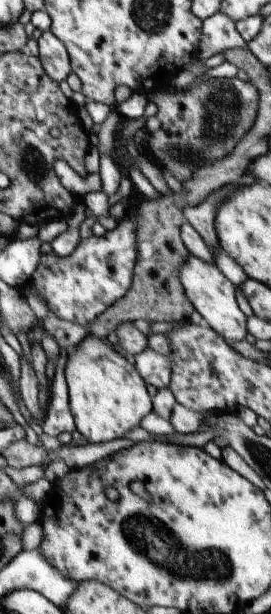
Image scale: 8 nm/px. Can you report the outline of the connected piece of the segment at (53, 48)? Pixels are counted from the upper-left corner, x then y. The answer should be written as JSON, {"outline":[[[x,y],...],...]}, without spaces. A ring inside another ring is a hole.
{"outline":[[[50,30],[38,32],[38,59],[47,76],[55,82],[63,82],[72,73],[70,56],[65,45]]]}

